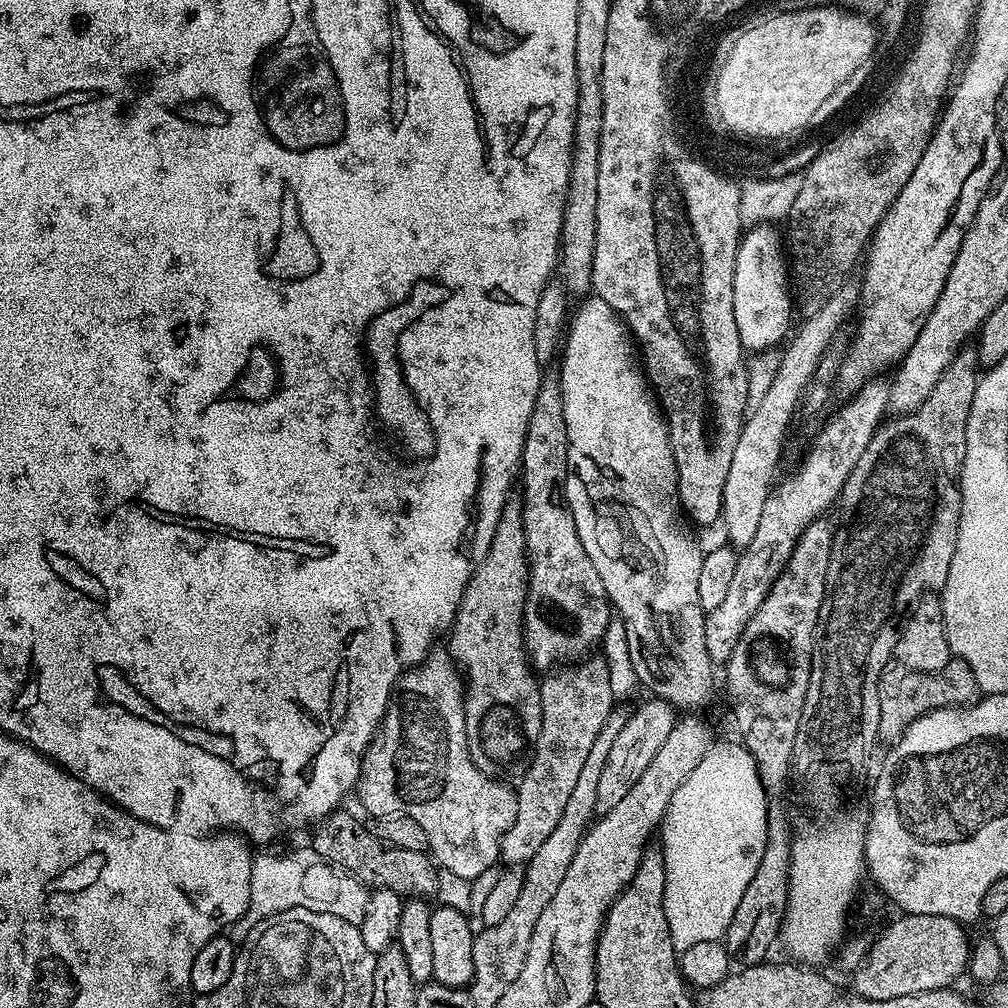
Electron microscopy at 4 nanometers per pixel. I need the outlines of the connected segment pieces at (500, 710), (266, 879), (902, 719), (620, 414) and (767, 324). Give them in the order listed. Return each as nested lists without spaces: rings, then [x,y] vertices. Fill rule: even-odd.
[[[509,502],[502,510],[502,518],[498,522],[498,530],[492,539],[492,545],[483,560],[475,565],[474,571],[468,577],[468,585],[462,594],[462,602],[456,611],[456,619],[450,629],[449,644],[446,645],[447,652],[451,656],[452,661],[456,663],[460,669],[463,679],[466,681],[464,689],[464,717],[466,718],[466,738],[468,739],[468,753],[472,755],[472,761],[476,763],[476,767],[482,769],[483,772],[489,774],[504,774],[500,772],[512,772],[523,769],[528,761],[532,759],[536,743],[538,742],[538,734],[542,730],[542,698],[540,697],[540,680],[534,671],[527,652],[524,650],[524,603],[526,602],[526,594],[528,593],[528,551],[526,550],[526,538],[524,537],[524,517],[522,508],[519,503]]]
[[[304,846],[297,852],[288,852],[285,856],[257,855],[250,870],[247,919],[255,922],[291,908],[305,908],[334,914],[334,918],[342,918],[358,926],[366,914],[369,895],[369,889],[355,876],[345,868],[324,860],[311,846]]]
[[[951,659],[937,672],[910,672],[906,665],[889,663],[882,670],[878,682],[878,706],[880,707],[880,740],[895,742],[919,716],[935,708],[955,708],[975,704],[982,693],[974,678],[974,670],[965,660]]]
[[[594,294],[579,301],[580,309],[573,311],[570,323],[566,328],[566,339],[562,344],[564,361],[560,364],[558,379],[562,394],[562,410],[566,413],[566,438],[568,439],[568,477],[564,493],[568,499],[570,510],[574,514],[574,526],[578,526],[578,538],[582,538],[582,546],[586,546],[586,554],[590,562],[594,562],[594,570],[598,570],[598,578],[602,578],[602,586],[606,586],[608,602],[612,605],[615,615],[626,626],[627,645],[630,648],[630,659],[633,662],[634,674],[641,685],[649,688],[653,697],[665,700],[677,710],[700,710],[712,696],[712,668],[714,669],[713,653],[706,650],[704,634],[704,617],[706,613],[698,602],[698,574],[702,570],[704,552],[693,525],[686,519],[680,507],[680,495],[676,489],[676,467],[674,454],[668,437],[668,422],[644,375],[641,357],[638,355],[634,337],[628,331],[627,324],[620,315],[602,298]]]
[[[771,223],[749,227],[740,237],[734,262],[734,322],[738,322],[740,345],[752,354],[775,349],[776,343],[780,339],[783,341],[793,327],[794,301],[790,291],[790,268],[786,263],[786,248],[782,243],[781,233],[779,236],[772,228],[775,227]]]

